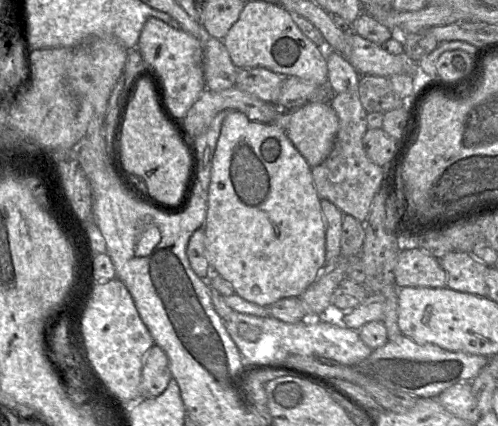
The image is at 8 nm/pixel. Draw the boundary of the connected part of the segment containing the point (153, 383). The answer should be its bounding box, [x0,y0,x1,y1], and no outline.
[139,344,171,397]

